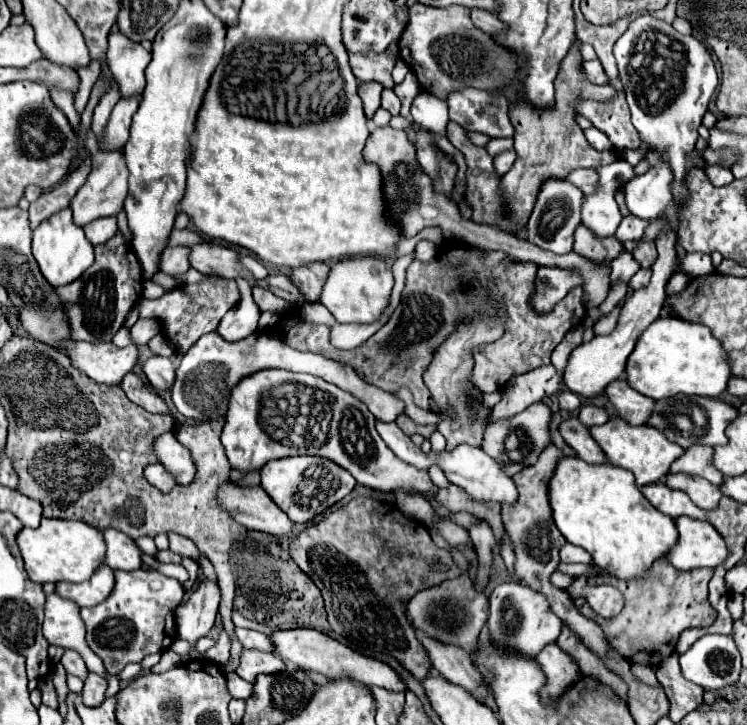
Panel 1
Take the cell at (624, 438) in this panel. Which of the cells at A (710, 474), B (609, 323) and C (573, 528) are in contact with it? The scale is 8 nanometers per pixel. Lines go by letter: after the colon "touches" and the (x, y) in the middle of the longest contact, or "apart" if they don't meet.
A: touches (675, 459)
B: apart
C: touches (625, 469)

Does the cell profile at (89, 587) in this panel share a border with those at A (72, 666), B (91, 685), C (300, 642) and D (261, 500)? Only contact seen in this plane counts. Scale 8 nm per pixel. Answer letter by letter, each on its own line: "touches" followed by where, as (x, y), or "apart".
A: apart
B: apart
C: apart
D: apart

